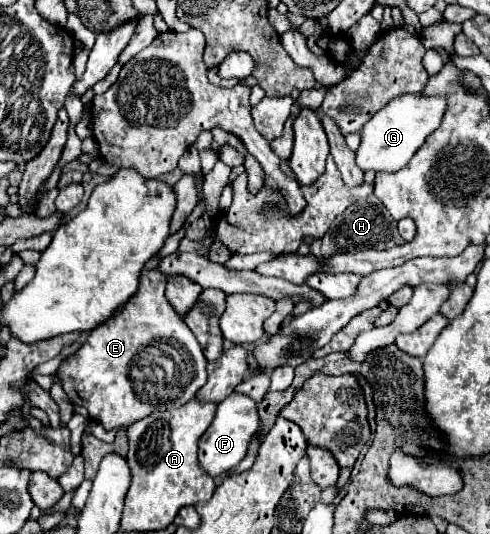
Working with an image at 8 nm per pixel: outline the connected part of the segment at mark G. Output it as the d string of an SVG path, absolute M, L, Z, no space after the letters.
M403 93L389 101L377 115L369 119L365 129L361 129L361 145L357 149L357 165L367 171L389 171L401 169L413 157L413 153L423 145L423 141L441 125L445 113L445 97L427 97L423 93Z

